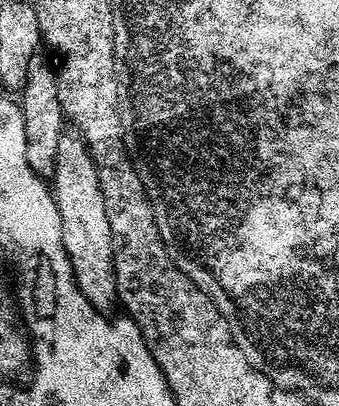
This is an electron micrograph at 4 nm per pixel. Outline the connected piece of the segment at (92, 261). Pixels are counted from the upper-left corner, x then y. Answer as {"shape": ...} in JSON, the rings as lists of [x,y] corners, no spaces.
{"shape":[[[66,131],[59,138],[55,170],[51,177],[53,201],[59,210],[63,226],[63,246],[73,267],[73,277],[87,302],[98,306],[118,303],[117,280],[113,276],[113,235],[111,222],[103,202],[93,156],[85,144],[84,136],[76,131]]]}

